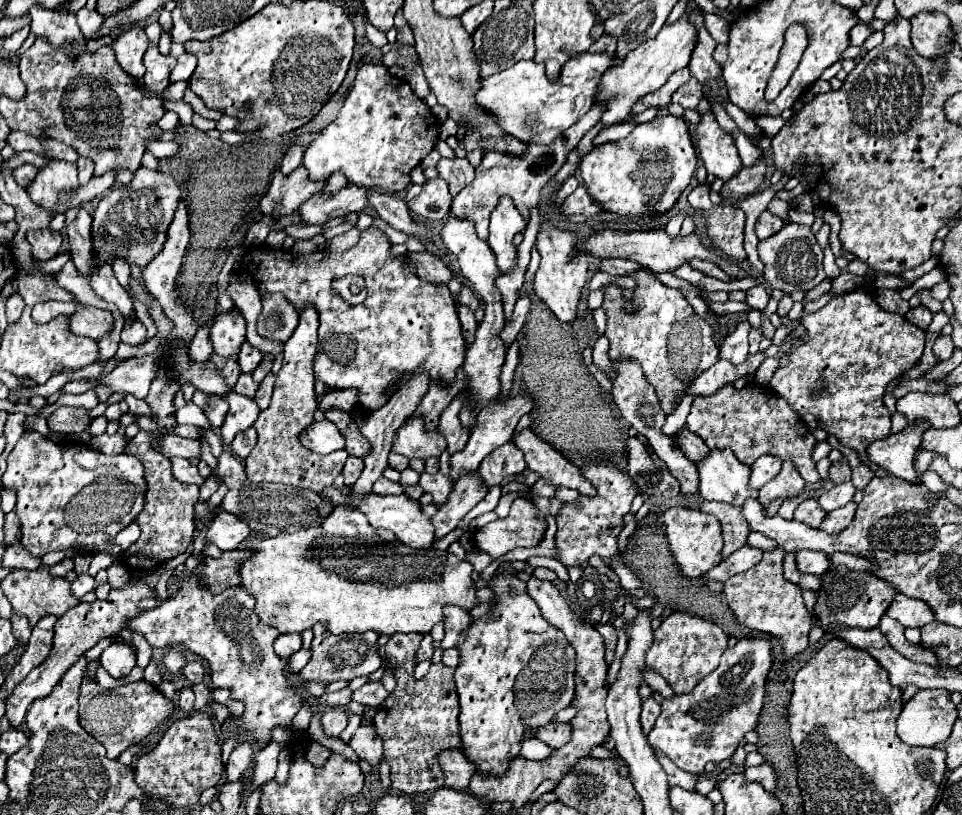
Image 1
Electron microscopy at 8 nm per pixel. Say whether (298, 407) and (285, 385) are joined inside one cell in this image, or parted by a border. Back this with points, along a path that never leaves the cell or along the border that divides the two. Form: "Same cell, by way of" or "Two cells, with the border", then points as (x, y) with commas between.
Same cell, by way of (292, 396)

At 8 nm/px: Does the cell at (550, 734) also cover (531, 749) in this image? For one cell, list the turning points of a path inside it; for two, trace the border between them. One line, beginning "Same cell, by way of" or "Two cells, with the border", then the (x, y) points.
Two cells, with the border (525, 739), (539, 739), (540, 741), (542, 741), (542, 743), (545, 743), (546, 745), (548, 745), (548, 747), (551, 747), (553, 750)

